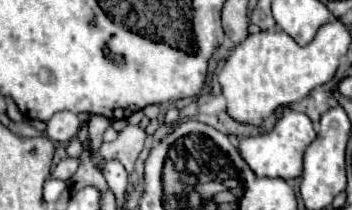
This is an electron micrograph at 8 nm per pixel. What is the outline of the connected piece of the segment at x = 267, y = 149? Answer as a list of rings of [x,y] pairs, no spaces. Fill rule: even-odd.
[[[284,107],[282,117],[274,123],[272,131],[262,133],[262,135],[238,137],[238,151],[258,177],[280,177],[284,181],[290,181],[302,175],[302,157],[304,157],[306,147],[314,139],[316,139],[316,131],[312,127],[310,117],[306,113]]]

